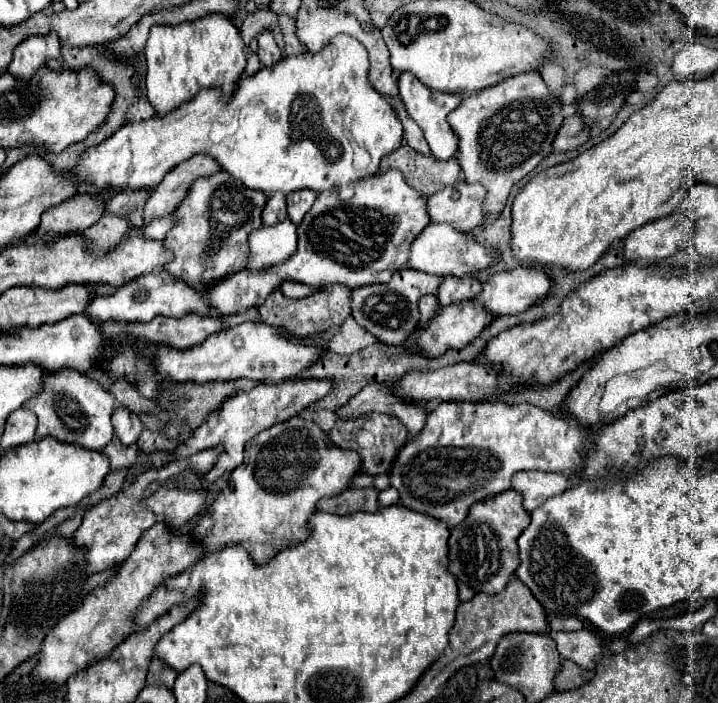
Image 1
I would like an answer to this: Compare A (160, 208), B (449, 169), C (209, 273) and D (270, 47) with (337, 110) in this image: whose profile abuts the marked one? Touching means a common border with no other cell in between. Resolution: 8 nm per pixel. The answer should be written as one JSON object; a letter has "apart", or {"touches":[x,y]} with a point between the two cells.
{"A":{"touches":[189,158]},"B":{"touches":[387,155]},"C":{"touches":[243,183]},"D":{"touches":[274,62]}}

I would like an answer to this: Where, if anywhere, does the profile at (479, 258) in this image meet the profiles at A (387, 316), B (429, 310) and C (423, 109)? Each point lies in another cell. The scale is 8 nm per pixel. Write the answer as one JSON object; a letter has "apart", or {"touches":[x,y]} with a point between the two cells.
{"A":{"touches":[425,271]},"B":"apart","C":"apart"}

